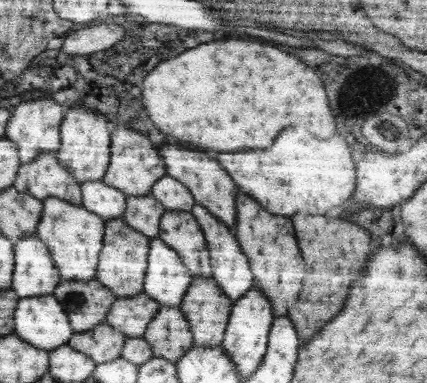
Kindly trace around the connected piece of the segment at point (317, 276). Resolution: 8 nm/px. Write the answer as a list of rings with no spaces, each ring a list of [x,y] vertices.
[[[303,213],[291,215],[289,218],[293,221],[304,265],[307,261],[305,265],[307,279],[303,281],[302,293],[287,316],[294,322],[300,339],[303,335],[301,341],[307,343],[325,323],[329,323],[329,319],[339,319],[337,313],[341,311],[343,305],[347,307],[345,299],[351,299],[349,285],[367,273],[367,263],[375,257],[375,249],[369,245],[367,229],[353,225],[343,217],[327,218],[325,215]]]

